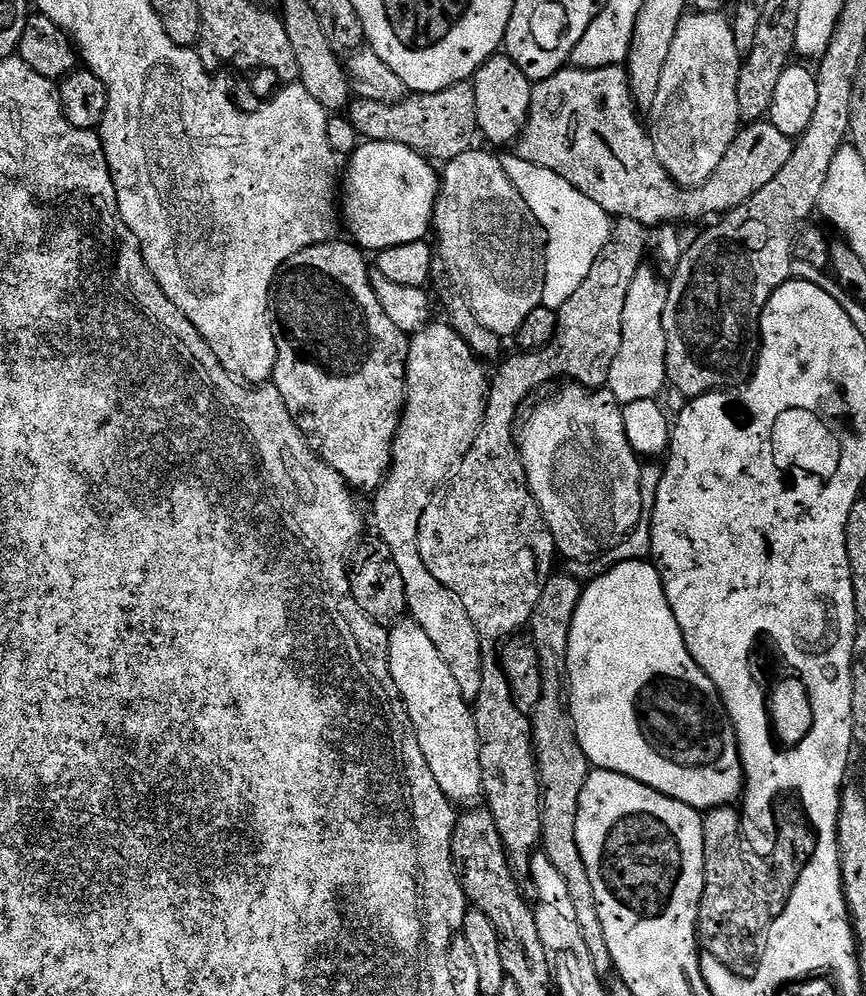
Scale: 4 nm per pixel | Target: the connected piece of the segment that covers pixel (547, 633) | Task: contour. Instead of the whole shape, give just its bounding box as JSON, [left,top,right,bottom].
[530,574,613,978]

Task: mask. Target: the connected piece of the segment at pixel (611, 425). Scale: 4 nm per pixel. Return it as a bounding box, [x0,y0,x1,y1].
[515,384,644,562]

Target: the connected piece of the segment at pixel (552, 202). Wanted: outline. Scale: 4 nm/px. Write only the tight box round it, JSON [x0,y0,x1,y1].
[500,154,613,310]

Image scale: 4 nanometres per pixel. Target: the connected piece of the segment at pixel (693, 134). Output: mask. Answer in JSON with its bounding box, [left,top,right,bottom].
[650,12,742,188]

